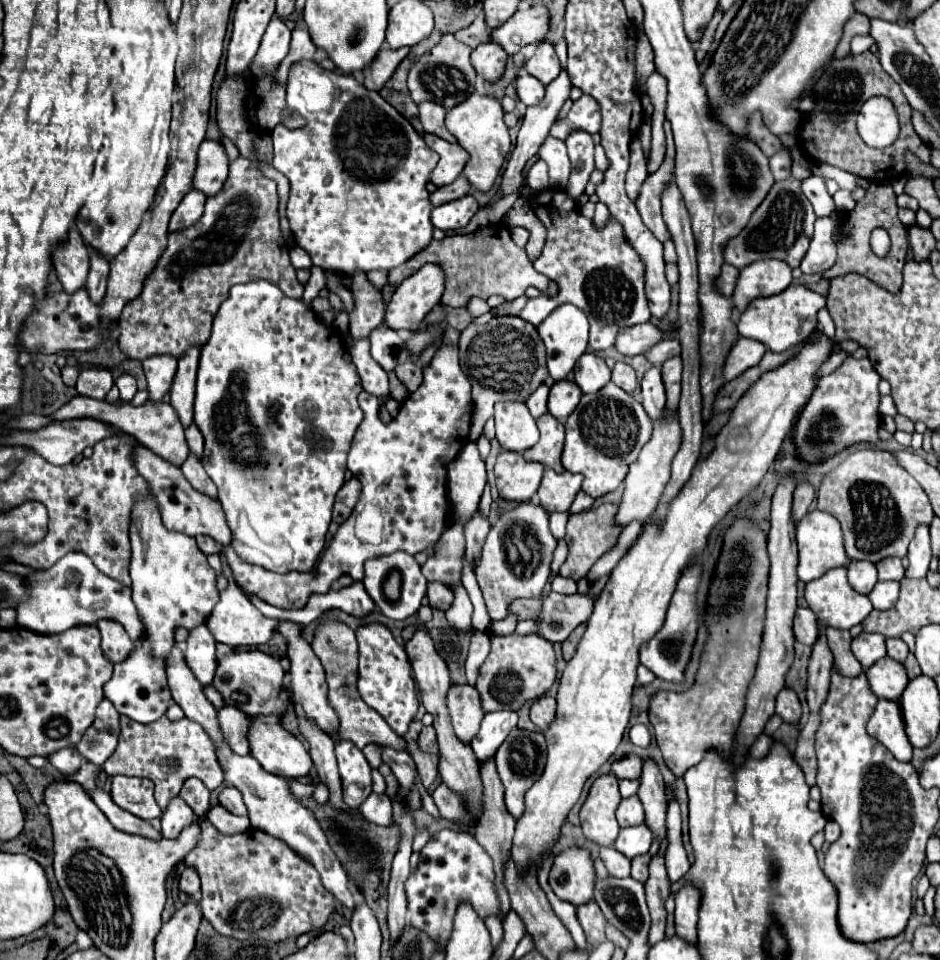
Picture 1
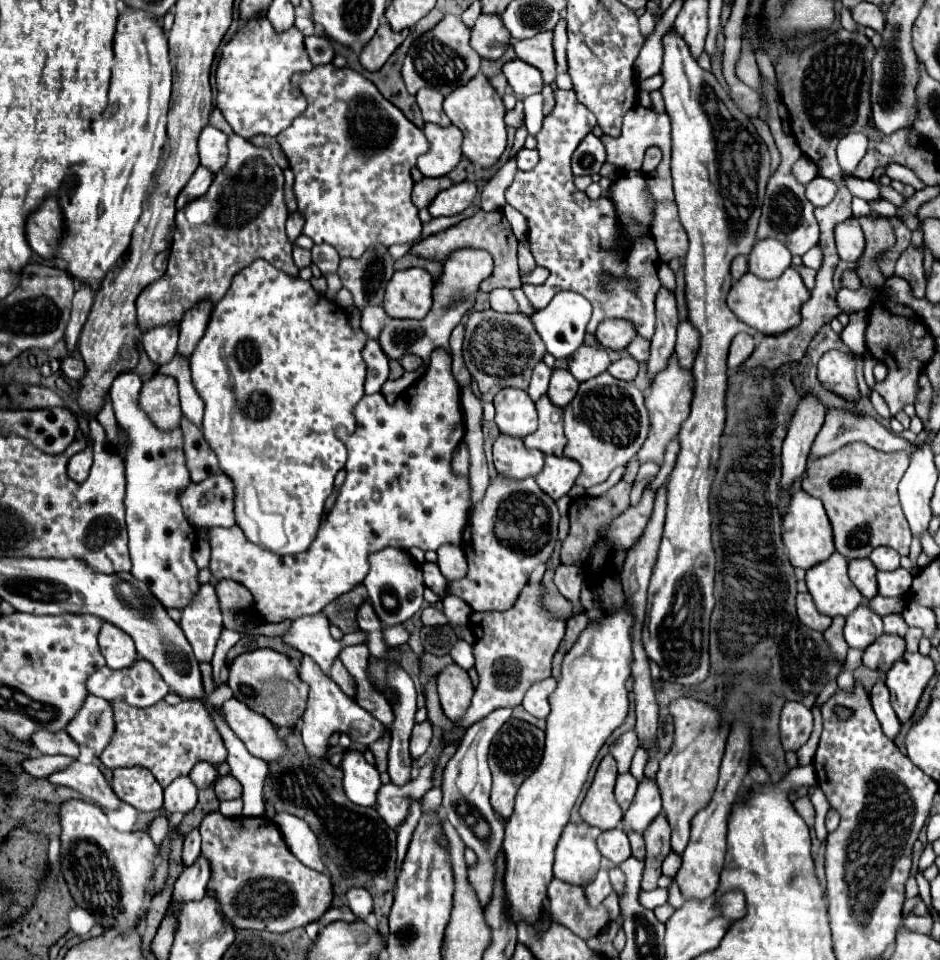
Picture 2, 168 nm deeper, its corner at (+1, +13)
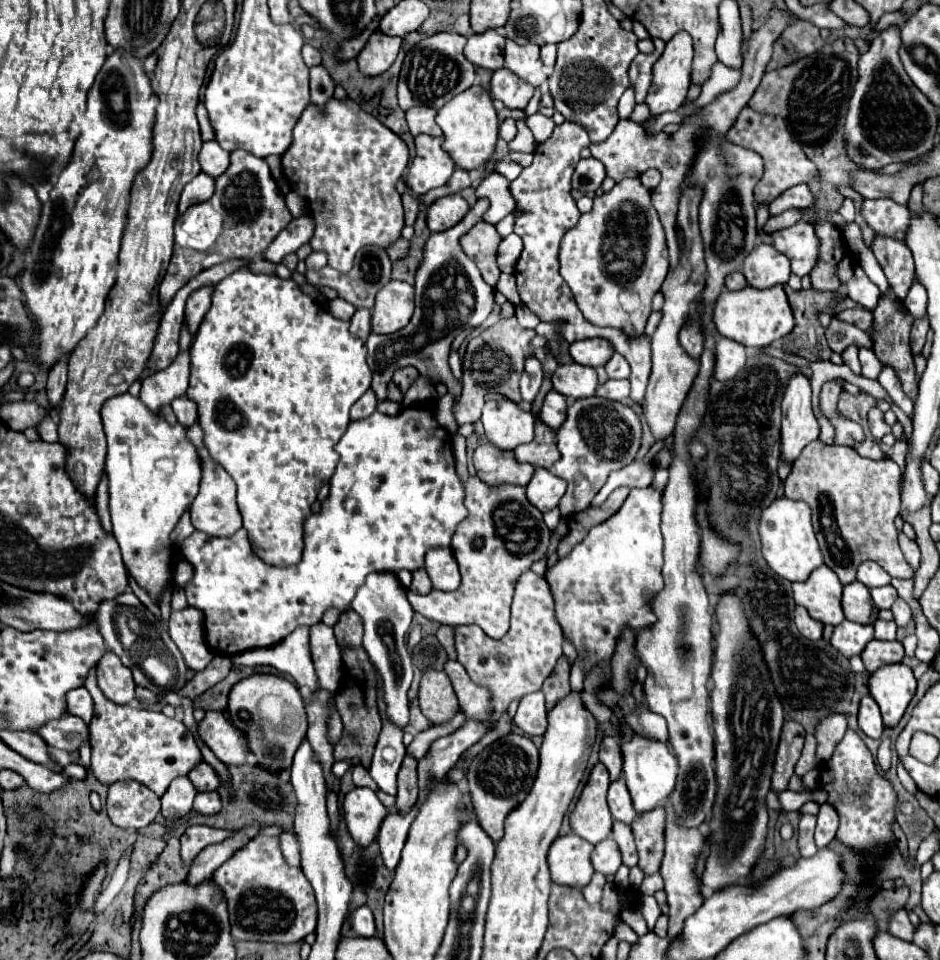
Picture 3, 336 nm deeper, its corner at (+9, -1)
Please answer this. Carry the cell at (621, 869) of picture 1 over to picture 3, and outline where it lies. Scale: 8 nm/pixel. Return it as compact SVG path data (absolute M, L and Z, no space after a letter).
M611 838L601 840L599 844L595 844L595 848L591 852L591 862L593 862L595 870L601 874L605 874L605 876L615 874L617 868L621 866L619 846Z

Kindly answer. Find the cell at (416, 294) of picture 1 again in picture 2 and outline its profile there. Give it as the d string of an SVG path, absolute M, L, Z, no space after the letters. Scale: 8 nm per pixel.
M407 268L389 280L383 308L391 318L425 318L431 308L431 292L431 274L421 268Z

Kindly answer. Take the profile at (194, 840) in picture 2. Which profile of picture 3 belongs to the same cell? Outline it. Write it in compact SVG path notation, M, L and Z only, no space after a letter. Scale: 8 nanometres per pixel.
M189 826L181 836L181 858L193 860L205 846L223 842L231 832L211 826Z

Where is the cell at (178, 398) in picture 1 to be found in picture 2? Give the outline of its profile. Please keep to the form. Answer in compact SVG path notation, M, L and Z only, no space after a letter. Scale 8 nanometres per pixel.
M201 302L197 304L193 310L189 310L185 314L185 318L179 324L179 346L177 346L177 354L189 358L195 350L195 346L199 344L207 322L209 322L209 314L211 314L211 304Z

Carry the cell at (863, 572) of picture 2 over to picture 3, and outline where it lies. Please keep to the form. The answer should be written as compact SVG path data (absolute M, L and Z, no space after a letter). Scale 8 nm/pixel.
M851 582L843 588L843 614L847 620L857 624L875 624L877 620L877 608L873 606L873 600L869 596L869 588L865 588L861 582Z

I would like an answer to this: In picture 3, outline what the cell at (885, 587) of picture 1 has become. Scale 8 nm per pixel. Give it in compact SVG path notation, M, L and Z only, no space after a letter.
M889 584L881 586L881 588L873 588L871 598L873 598L877 608L891 608L893 602L897 600L897 590L893 586L889 586Z

